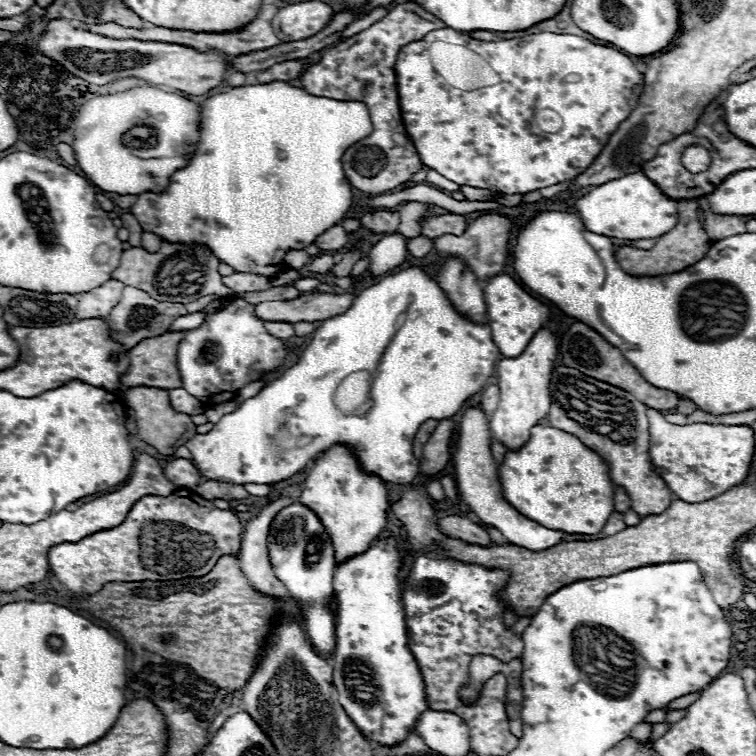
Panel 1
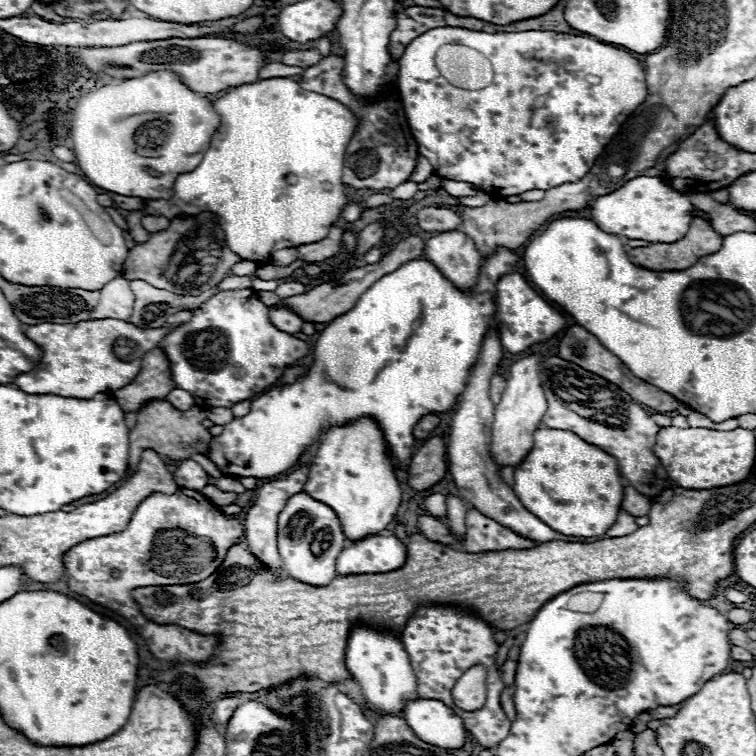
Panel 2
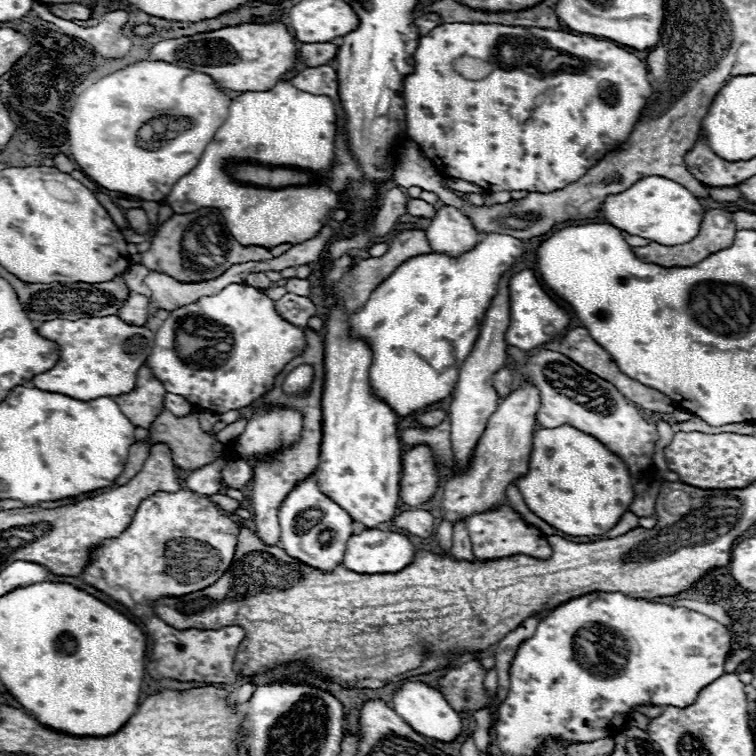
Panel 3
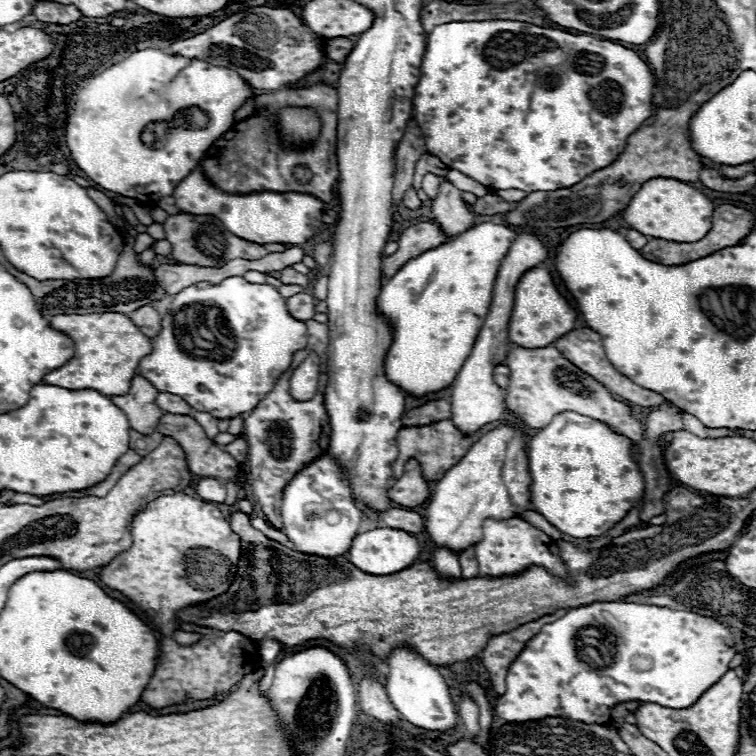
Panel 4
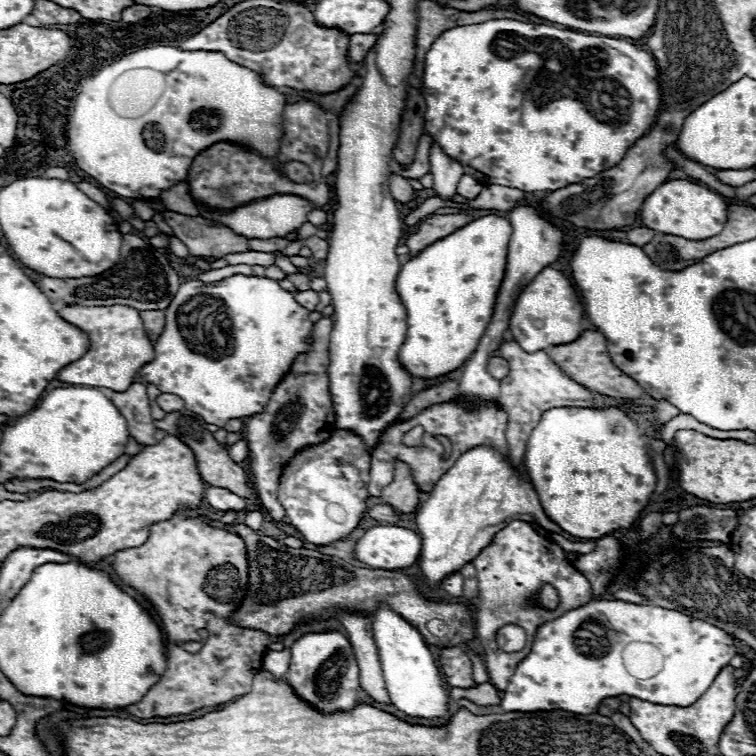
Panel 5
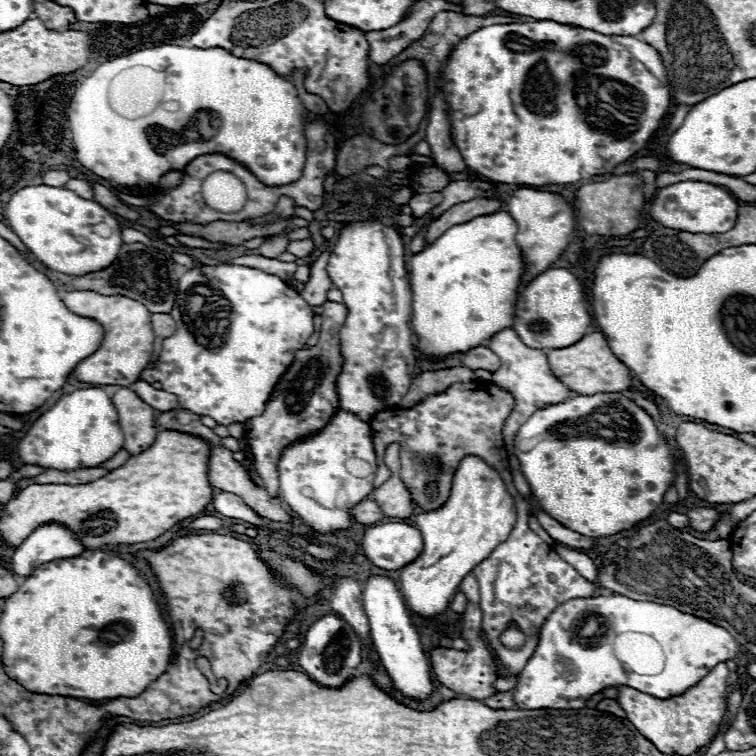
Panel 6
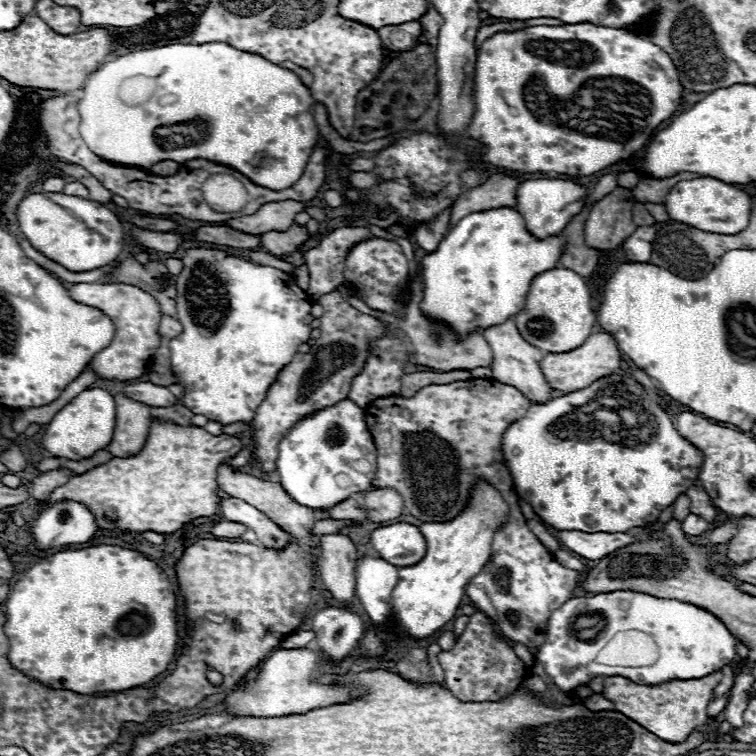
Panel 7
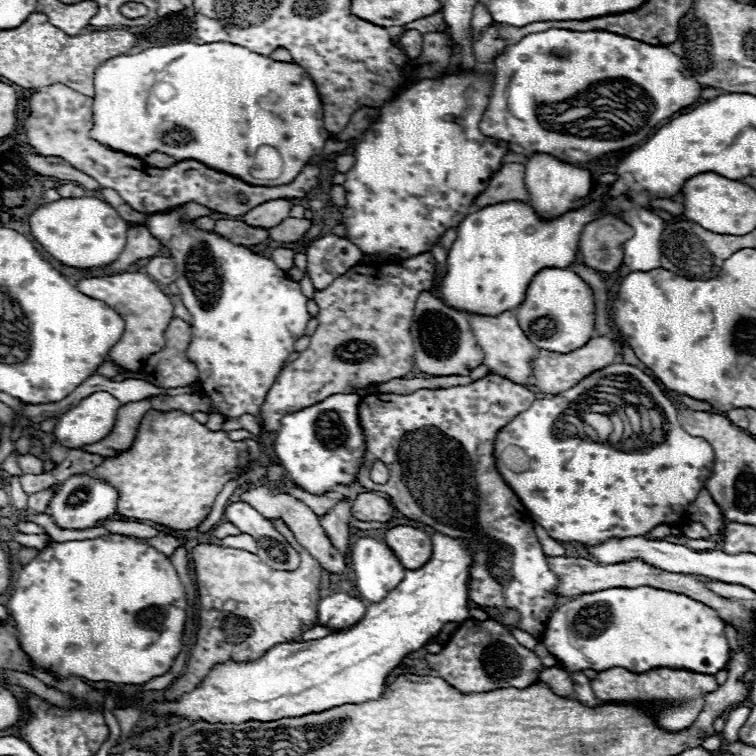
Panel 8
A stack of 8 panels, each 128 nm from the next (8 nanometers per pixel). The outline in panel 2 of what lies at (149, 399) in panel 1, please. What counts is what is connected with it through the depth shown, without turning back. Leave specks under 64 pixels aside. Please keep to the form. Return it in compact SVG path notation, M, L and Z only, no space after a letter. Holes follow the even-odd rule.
M154 400L150 404L146 404L146 408L142 408L138 412L138 424L130 430L130 464L128 464L128 472L134 474L138 470L138 462L144 450L156 450L158 454L164 454L172 460L188 460L190 454L204 454L206 446L212 438L212 434L202 426L202 420L206 418L204 410L194 406L188 412L180 412L176 410L170 402L166 400Z

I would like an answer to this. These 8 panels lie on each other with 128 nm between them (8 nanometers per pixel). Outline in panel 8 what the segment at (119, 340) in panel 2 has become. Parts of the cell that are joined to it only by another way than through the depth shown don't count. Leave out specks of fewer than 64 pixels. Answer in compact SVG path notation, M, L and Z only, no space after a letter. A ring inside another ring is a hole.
M122 272L112 276L100 276L100 278L82 278L76 288L92 296L96 300L106 302L112 306L126 322L126 330L122 338L116 342L116 346L110 350L110 360L120 364L124 370L138 370L142 362L164 348L164 330L168 322L174 318L174 304L170 298L162 292L162 288L144 272Z

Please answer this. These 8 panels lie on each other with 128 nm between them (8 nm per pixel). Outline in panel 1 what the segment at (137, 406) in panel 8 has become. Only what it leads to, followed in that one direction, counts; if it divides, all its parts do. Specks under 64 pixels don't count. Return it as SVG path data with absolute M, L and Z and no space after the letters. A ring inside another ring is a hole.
M172 332L142 340L130 350L130 368L122 376L122 386L150 386L150 388L180 388L180 374L176 366L176 350L184 332Z

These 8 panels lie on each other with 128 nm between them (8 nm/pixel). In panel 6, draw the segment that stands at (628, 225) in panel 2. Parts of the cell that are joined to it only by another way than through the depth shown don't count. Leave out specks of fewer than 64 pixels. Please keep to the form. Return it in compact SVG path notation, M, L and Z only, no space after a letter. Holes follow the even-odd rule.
M686 180L658 190L650 206L650 216L654 222L666 228L676 228L684 232L728 232L728 228L736 224L738 200L722 186Z

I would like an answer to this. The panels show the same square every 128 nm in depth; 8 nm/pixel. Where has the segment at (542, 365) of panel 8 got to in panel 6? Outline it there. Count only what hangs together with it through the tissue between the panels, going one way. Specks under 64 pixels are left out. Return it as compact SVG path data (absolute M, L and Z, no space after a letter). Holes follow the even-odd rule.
M594 332L584 336L580 342L560 348L560 350L546 350L548 366L556 374L556 378L576 394L596 394L596 392L620 392L632 386L632 372L620 364L614 356L612 348L608 348L608 340L602 332Z

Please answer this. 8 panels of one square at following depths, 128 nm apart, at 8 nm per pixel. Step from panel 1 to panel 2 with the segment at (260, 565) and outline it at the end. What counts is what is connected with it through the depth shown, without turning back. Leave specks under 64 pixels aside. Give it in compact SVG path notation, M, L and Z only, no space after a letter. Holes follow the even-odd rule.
M300 464L300 466L294 466L292 472L284 474L282 478L276 478L272 482L264 482L262 486L256 488L256 500L252 504L252 508L248 510L246 518L244 518L244 532L246 532L246 542L248 542L248 548L252 554L256 554L268 568L274 568L274 570L282 570L282 558L278 554L278 542L276 542L276 536L278 536L278 514L280 510L284 508L286 500L298 492L304 490L304 484L308 480L308 472L310 472L310 466L308 464Z

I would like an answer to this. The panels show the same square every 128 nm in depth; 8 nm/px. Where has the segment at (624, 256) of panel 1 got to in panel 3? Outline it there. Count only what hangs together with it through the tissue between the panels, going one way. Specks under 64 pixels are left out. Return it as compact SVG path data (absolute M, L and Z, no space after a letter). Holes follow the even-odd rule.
M708 210L704 214L698 236L694 240L686 242L686 244L664 246L664 244L658 244L658 242L650 242L646 246L632 248L632 250L642 262L654 262L654 264L660 264L660 266L666 266L666 268L698 264L704 258L708 258L710 254L716 254L716 252L732 246L732 242L734 242L736 226L728 224L726 228L718 228L712 220L714 214L716 214L714 210Z

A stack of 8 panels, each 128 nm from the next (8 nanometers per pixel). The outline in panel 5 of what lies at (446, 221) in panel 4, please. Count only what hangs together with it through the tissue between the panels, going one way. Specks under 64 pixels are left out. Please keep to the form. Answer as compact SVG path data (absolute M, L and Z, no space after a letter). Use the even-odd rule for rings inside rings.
M436 142L430 148L430 174L434 176L434 192L442 200L448 200L456 194L456 186L464 176L464 166L458 160L452 160Z

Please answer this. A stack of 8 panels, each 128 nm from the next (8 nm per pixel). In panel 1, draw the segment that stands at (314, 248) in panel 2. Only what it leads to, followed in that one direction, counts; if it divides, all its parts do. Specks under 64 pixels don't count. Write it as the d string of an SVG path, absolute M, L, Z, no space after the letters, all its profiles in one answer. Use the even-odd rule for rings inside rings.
M340 224L332 226L330 230L326 230L322 236L316 238L316 246L320 250L340 250L346 244L348 234L344 232L344 228Z

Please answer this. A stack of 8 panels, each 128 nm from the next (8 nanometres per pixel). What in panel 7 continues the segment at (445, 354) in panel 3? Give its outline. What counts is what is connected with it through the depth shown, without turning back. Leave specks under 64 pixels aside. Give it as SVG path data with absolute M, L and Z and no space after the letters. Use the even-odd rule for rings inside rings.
M494 208L494 210L488 210L488 212L472 212L472 216L464 216L464 220L460 220L448 234L446 238L440 242L438 250L424 256L422 258L422 280L424 280L424 300L420 302L420 308L424 314L432 316L432 318L438 318L438 320L444 320L448 322L460 336L466 334L466 332L472 332L476 328L488 328L492 324L502 324L504 320L508 320L510 316L514 316L516 312L520 312L520 308L524 308L524 296L528 294L528 284L532 282L532 276L544 272L544 268L554 268L556 262L560 260L560 256L564 254L564 246L566 246L566 240L564 236L556 234L556 236L548 236L544 240L538 240L534 238L528 230L526 230L526 222L524 222L524 216L514 210L514 208Z

